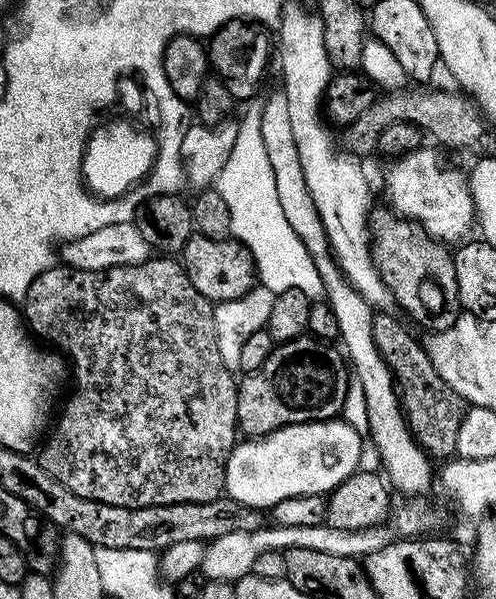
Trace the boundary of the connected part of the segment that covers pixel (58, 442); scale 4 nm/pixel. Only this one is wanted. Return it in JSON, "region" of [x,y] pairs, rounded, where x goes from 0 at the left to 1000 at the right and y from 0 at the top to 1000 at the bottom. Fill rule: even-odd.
{"region":[[[315,426],[284,442],[248,442],[220,449],[153,449],[135,439],[115,439],[81,459],[56,481],[44,504],[44,528],[75,564],[91,563],[115,576],[111,581],[141,604],[141,623],[153,628],[153,644],[129,676],[129,684],[111,698],[93,735],[89,758],[77,768],[103,796],[113,796],[141,820],[173,833],[222,840],[238,846],[302,846],[304,843],[349,843],[351,840],[415,840],[440,833],[452,823],[452,788],[468,745],[480,736],[476,708],[478,631],[468,631],[462,604],[452,603],[440,586],[433,556],[429,504],[413,499],[371,457],[361,434]]]}

